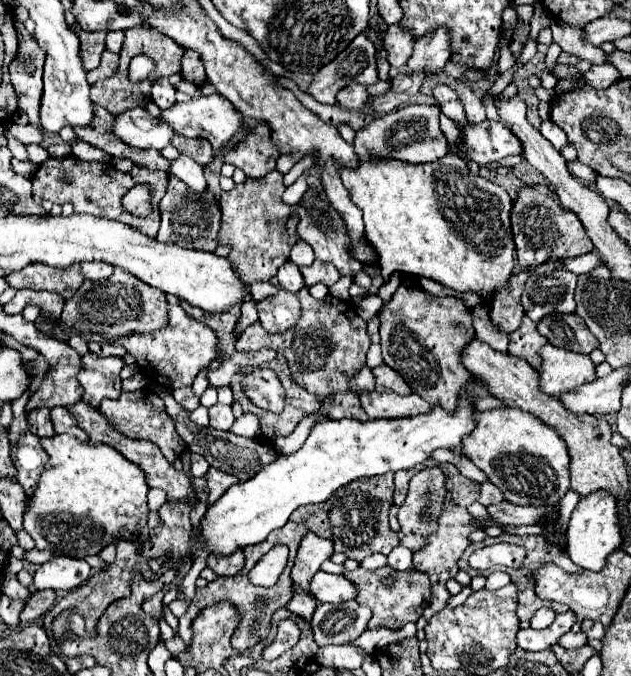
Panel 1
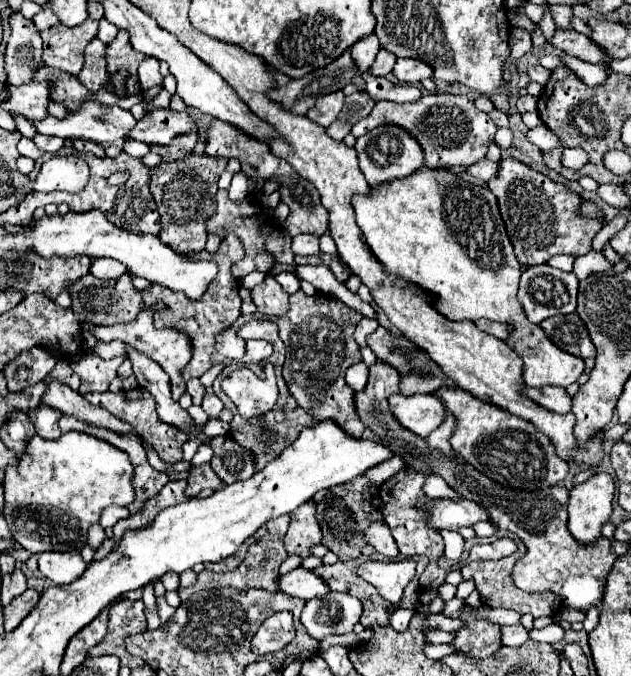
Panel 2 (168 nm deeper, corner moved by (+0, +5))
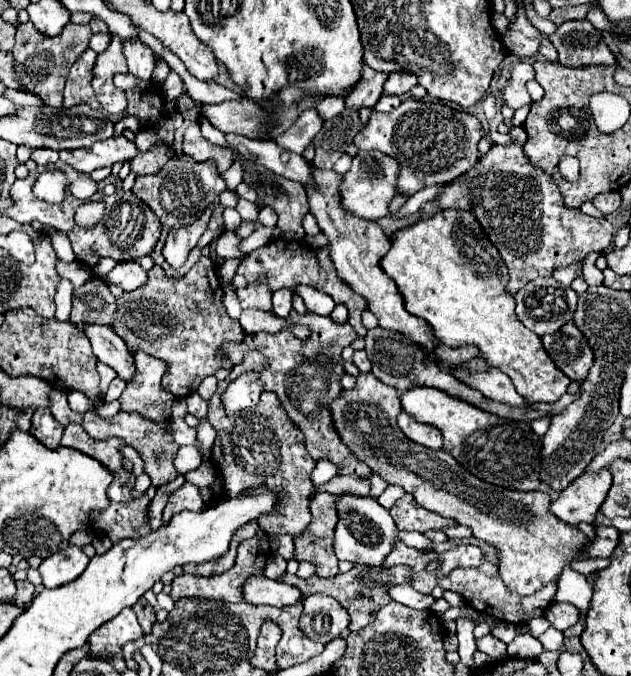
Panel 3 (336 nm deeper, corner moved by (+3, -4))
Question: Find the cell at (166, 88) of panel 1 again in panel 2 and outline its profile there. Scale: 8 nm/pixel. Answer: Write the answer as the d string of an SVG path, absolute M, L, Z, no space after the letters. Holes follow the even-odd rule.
M145 58L137 72L139 72L139 82L143 90L149 90L153 86L163 86L163 76L159 72L159 62L155 58Z

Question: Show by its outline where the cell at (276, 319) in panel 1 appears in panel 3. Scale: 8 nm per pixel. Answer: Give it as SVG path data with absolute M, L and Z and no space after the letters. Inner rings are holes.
M258 281L258 283L248 283L248 287L244 289L236 289L238 299L242 309L262 309L262 311L272 311L272 291L266 285L266 281Z

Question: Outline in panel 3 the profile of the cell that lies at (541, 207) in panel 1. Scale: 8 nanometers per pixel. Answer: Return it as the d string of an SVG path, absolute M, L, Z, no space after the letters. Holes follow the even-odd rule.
M512 127L510 137L514 143L492 145L490 151L482 155L470 171L466 171L466 175L444 185L436 199L420 207L418 219L428 219L438 213L438 209L472 211L486 237L504 259L510 273L506 291L514 295L536 277L552 275L554 269L578 263L592 251L600 253L608 249L612 245L614 227L606 217L594 219L584 215L580 209L568 209L554 179L526 159L526 131L522 127Z

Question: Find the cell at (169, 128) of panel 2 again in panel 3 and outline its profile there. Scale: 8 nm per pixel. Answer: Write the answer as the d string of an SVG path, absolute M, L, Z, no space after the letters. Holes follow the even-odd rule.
M120 135L110 137L106 141L98 141L86 149L62 151L62 161L80 173L92 173L98 167L108 167L114 165L116 161L130 161L136 155L138 155L136 145L128 141L124 135Z

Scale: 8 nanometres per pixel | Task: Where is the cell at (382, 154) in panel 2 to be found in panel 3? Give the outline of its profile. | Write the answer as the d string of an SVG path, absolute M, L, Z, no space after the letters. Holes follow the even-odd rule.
M360 151L352 161L352 169L344 175L340 187L342 207L346 207L346 211L362 219L374 221L374 215L386 217L388 203L396 195L396 179L398 179L398 163L392 157L386 157L380 151Z

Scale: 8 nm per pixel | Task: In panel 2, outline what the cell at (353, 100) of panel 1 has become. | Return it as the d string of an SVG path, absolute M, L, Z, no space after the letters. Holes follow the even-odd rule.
M339 90L333 94L321 96L317 104L307 112L307 116L321 126L329 126L337 118L337 114L343 110L343 106L345 106L345 94Z

